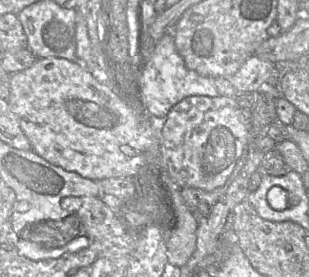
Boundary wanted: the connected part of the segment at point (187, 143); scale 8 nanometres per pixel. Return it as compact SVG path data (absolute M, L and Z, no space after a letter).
M219 95L186 97L172 107L161 121L161 134L166 149L166 167L171 179L181 188L192 187L212 191L223 186L233 172L237 161L249 144L249 128L232 97Z

